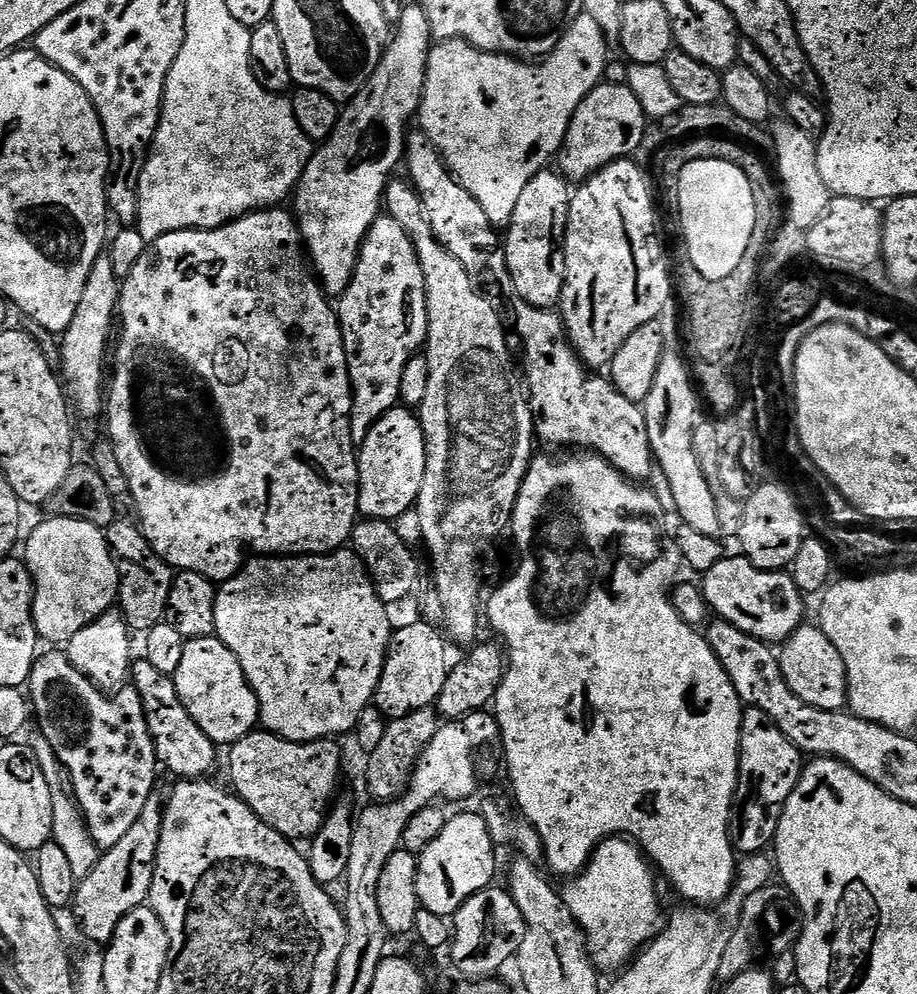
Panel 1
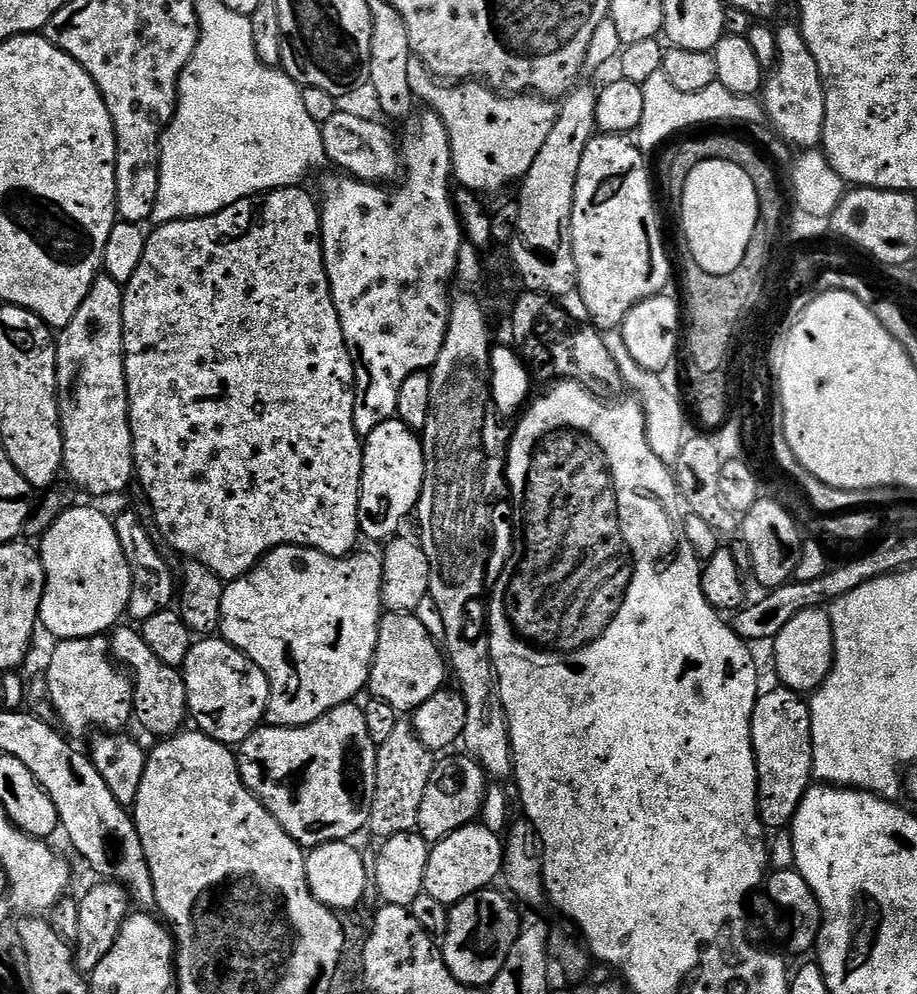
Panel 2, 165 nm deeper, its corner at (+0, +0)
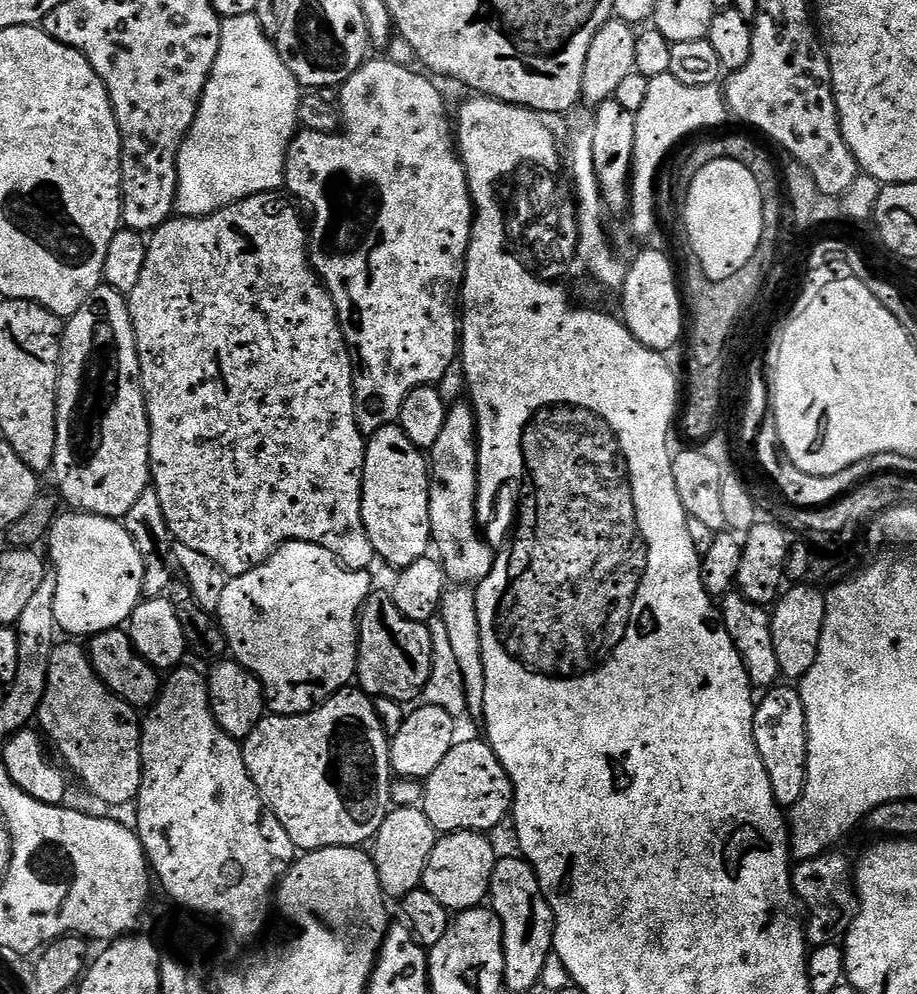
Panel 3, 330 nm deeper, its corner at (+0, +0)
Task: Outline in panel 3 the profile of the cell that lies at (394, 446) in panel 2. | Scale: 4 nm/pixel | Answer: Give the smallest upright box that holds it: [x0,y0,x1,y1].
[360,424,433,570]

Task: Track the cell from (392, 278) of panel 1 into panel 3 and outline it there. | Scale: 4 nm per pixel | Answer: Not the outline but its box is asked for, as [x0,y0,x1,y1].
[284,58,474,434]

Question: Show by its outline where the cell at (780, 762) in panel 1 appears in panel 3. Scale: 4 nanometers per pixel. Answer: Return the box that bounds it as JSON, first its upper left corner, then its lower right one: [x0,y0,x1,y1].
[754,686,808,810]

